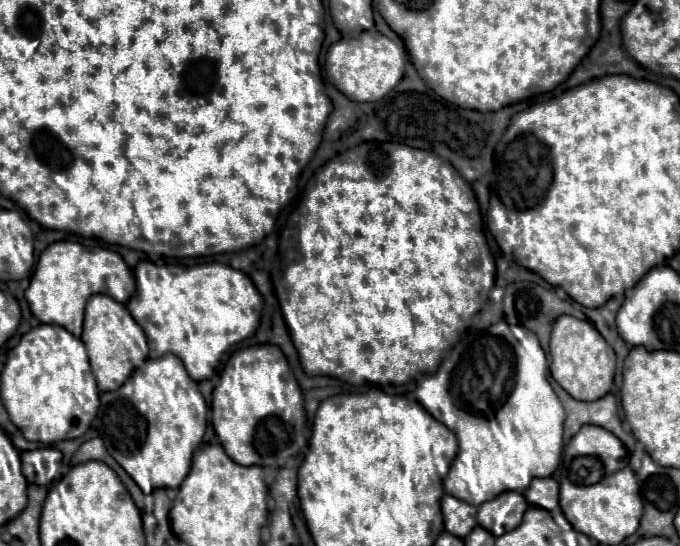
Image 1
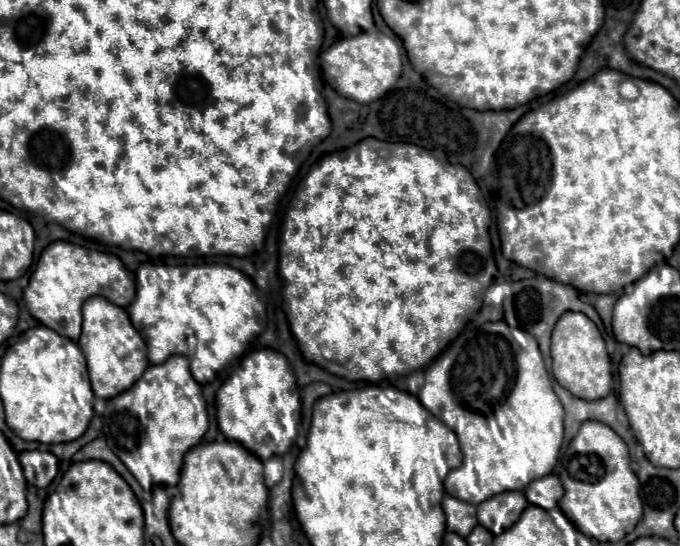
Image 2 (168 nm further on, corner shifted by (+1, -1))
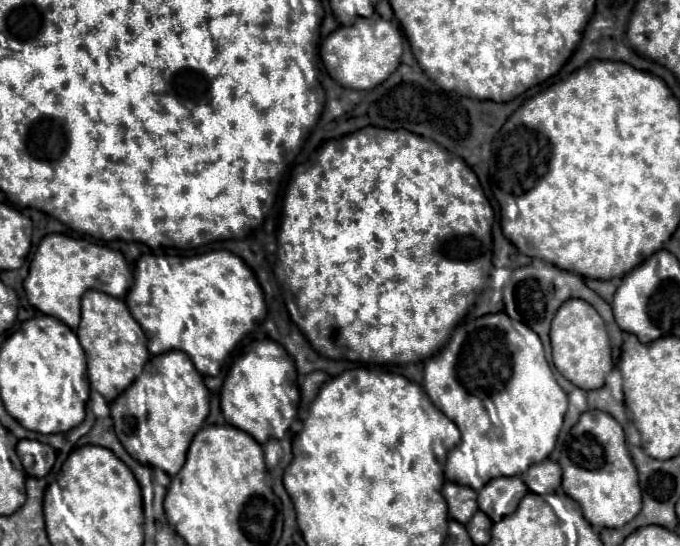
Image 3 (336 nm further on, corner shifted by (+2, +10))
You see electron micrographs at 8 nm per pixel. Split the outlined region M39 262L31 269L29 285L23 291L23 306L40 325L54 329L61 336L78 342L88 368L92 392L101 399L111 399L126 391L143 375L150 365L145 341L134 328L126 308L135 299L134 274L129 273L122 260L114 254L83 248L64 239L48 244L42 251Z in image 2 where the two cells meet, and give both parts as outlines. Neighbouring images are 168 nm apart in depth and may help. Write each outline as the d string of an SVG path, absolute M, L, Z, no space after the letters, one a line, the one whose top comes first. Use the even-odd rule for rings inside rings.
M61 239L48 244L40 256L31 269L29 285L23 291L23 306L40 325L54 329L61 336L79 341L83 328L82 306L88 298L102 296L124 309L135 299L134 274L129 273L114 254L83 248Z
M102 296L88 298L82 306L82 331L78 346L83 351L92 392L101 399L111 399L126 391L150 365L145 341L134 328L126 309Z

